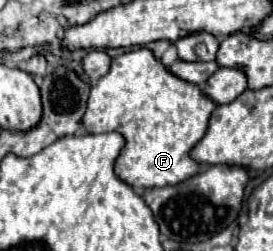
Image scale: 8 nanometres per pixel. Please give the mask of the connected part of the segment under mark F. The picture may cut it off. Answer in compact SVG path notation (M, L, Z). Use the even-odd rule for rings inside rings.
M139 47L115 57L111 63L111 71L91 87L91 97L87 101L83 125L85 125L85 133L119 131L125 137L127 143L115 163L115 173L133 189L143 191L153 187L177 185L199 173L201 165L193 161L189 153L207 133L209 117L215 107L217 105L201 91L199 85L179 79L153 55L151 49Z

